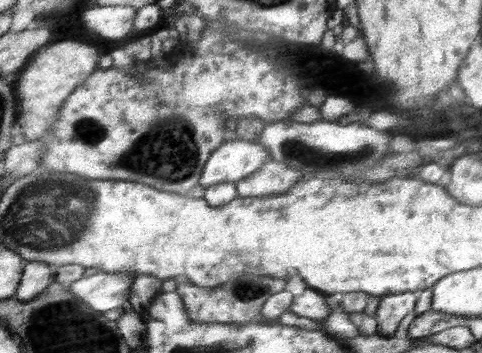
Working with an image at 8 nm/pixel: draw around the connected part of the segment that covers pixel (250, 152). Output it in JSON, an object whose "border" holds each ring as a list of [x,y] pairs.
{"border":[[[239,138],[226,140],[209,157],[200,184],[203,188],[207,188],[221,182],[237,183],[256,173],[269,160],[271,153],[259,142],[249,142]]]}

